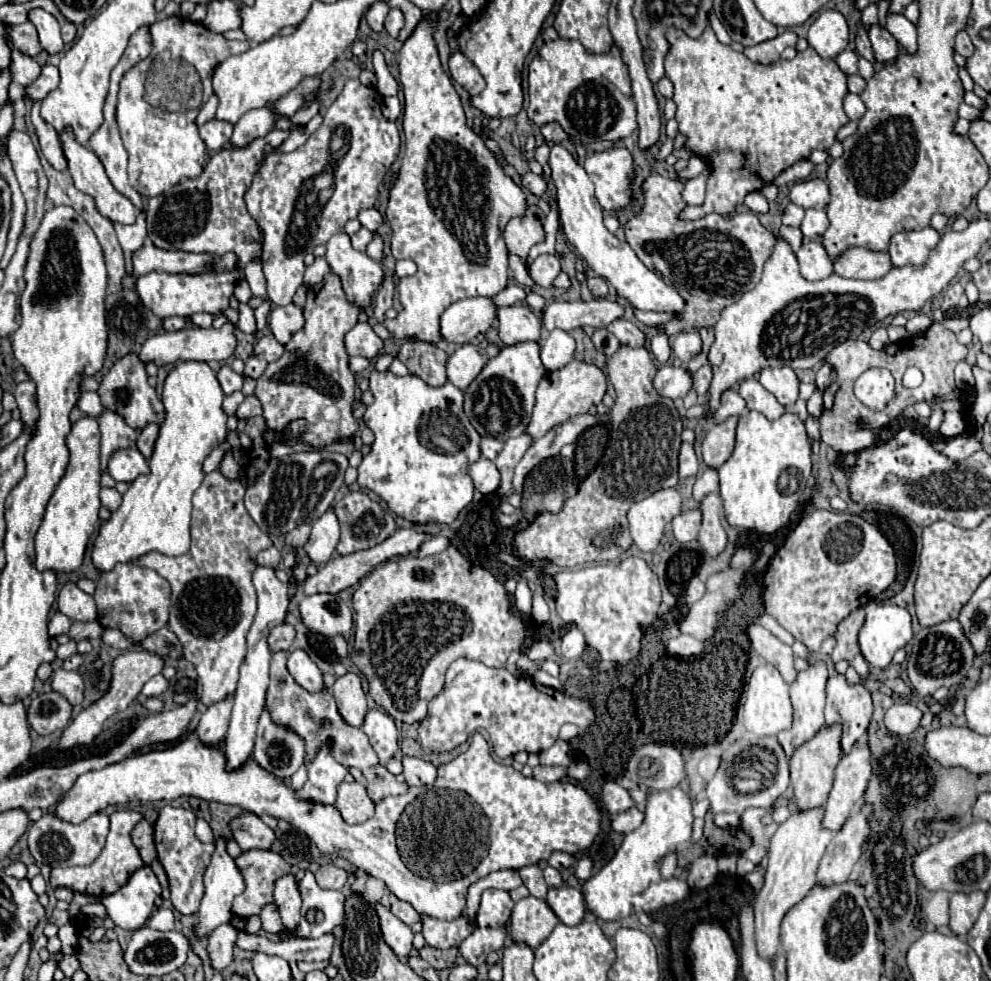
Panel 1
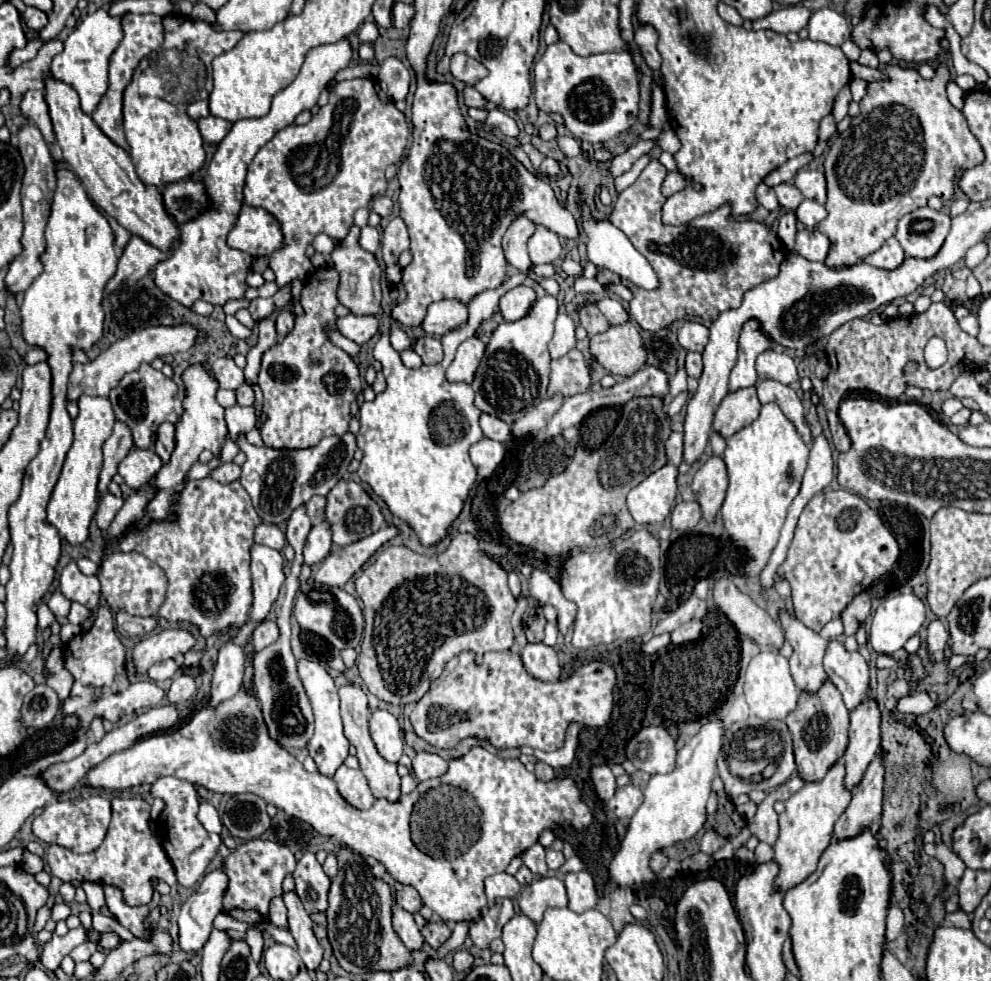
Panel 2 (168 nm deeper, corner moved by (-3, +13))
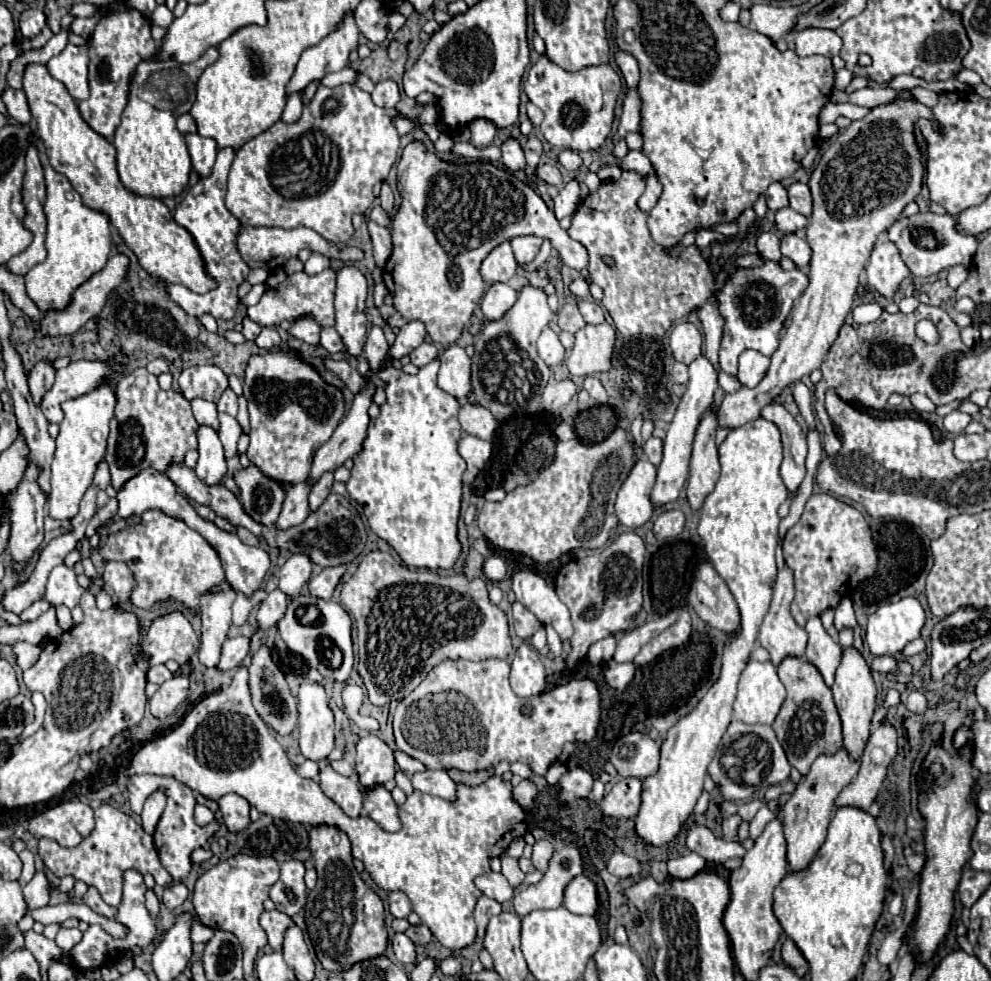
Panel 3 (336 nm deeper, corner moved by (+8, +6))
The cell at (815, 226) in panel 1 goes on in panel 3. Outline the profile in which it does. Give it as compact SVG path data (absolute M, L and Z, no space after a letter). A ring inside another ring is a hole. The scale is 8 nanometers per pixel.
M785 207L775 213L775 225L783 233L795 233L795 231L807 227L807 219L803 215L799 215L797 211L793 211L791 207Z

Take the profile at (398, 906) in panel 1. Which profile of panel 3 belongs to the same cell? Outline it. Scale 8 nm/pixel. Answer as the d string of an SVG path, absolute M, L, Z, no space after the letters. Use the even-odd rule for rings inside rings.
M403 891L389 893L389 911L393 913L393 917L407 917L413 911L409 897Z

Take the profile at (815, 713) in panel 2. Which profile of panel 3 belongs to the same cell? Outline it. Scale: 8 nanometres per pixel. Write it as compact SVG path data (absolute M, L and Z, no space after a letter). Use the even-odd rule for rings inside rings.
M785 657L785 661L777 665L777 675L787 689L787 697L773 721L773 729L787 753L789 763L799 769L801 775L807 775L811 763L819 755L831 755L841 749L839 713L835 709L831 689L825 685L821 673L817 673L817 667L805 657Z

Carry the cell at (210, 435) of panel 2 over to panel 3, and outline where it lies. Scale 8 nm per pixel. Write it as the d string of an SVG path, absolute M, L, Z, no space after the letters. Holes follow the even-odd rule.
M199 427L197 439L199 458L194 468L195 473L206 485L217 485L227 473L223 445L211 427Z

